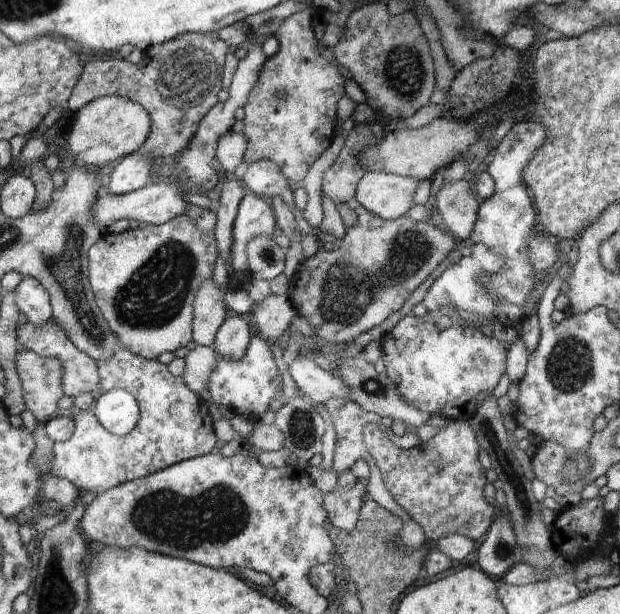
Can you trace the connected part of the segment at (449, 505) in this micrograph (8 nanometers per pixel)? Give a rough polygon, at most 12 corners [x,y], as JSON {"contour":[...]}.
{"contour":[[469,421],[401,450],[362,433],[385,489],[437,541],[484,539],[495,507]]}

